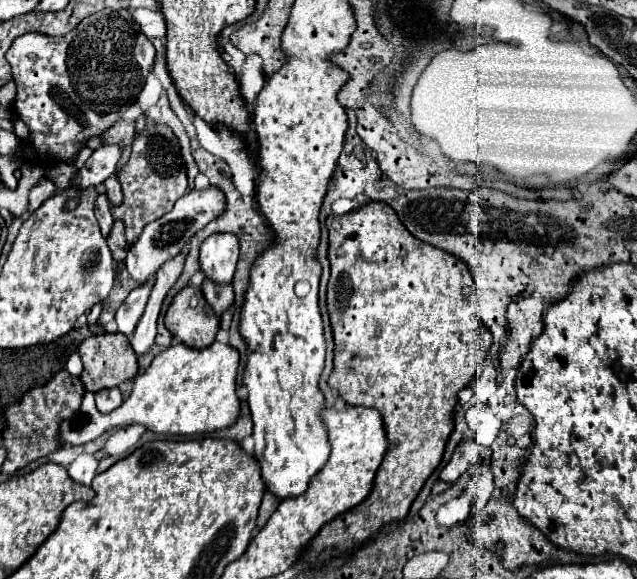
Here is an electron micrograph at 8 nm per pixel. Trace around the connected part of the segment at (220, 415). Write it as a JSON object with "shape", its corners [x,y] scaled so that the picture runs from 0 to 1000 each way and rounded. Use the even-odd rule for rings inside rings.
{"shape":[[[342,589],[314,606],[273,592],[245,613],[239,630],[210,655],[207,679],[188,706],[163,717],[148,699],[148,679],[135,679],[126,710],[94,734],[94,762],[129,769],[166,744],[210,731],[251,751],[311,751],[361,737],[377,720],[377,689],[370,682],[374,620],[367,599]]]}

